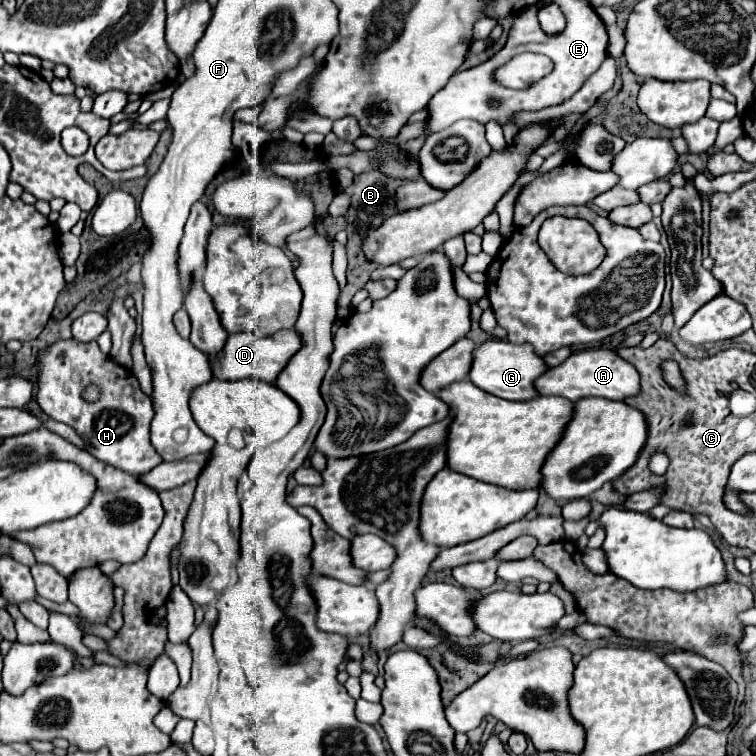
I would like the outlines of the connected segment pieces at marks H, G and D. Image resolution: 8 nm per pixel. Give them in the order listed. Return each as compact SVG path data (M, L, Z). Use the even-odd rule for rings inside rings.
M74 338L58 340L40 350L42 358L34 364L38 378L36 402L58 422L74 428L86 442L86 452L96 460L114 466L128 474L146 474L162 462L160 454L150 442L150 422L154 408L150 398L140 390L132 370L118 366L112 358L100 352L96 340L82 344ZM88 386L98 386L100 396L94 402L82 398Z
M488 338L482 344L476 344L468 380L474 382L488 394L494 394L504 400L530 400L536 396L534 380L546 370L544 360L534 354L532 346L512 346L506 340Z
M280 330L266 338L258 338L252 332L238 332L228 336L224 350L220 350L216 358L210 360L210 364L214 370L214 378L220 378L220 380L240 380L240 378L254 376L264 382L274 382L280 370L288 364L288 358L292 358L292 354L300 350L300 346L302 344L296 330L286 330L286 332Z

